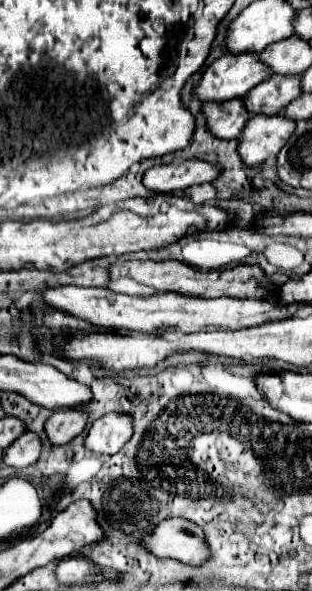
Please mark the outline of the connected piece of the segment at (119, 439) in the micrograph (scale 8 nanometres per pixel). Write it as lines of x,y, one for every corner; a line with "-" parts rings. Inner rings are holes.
108,413
94,421
84,439
84,447
100,455
114,455
124,447
126,439
130,437
132,437
130,415

